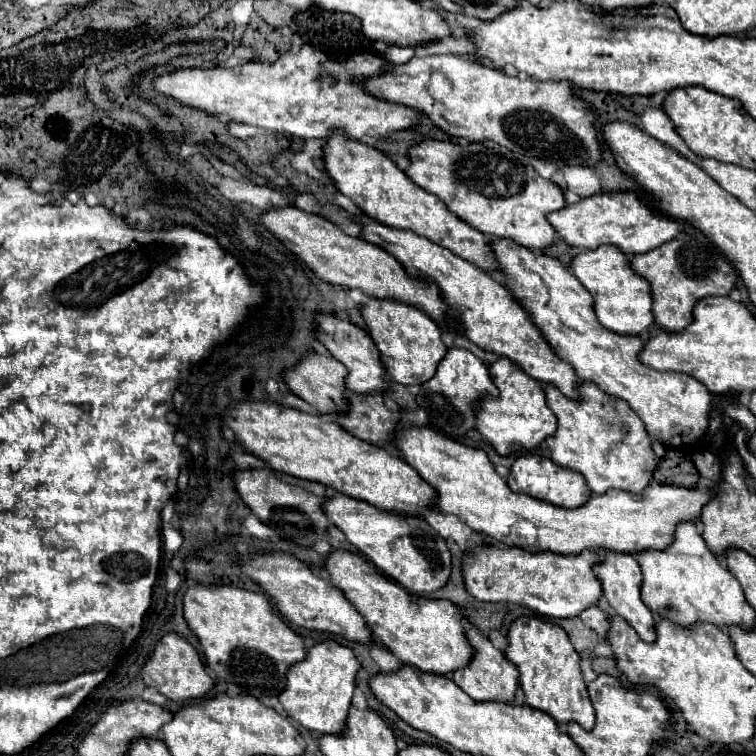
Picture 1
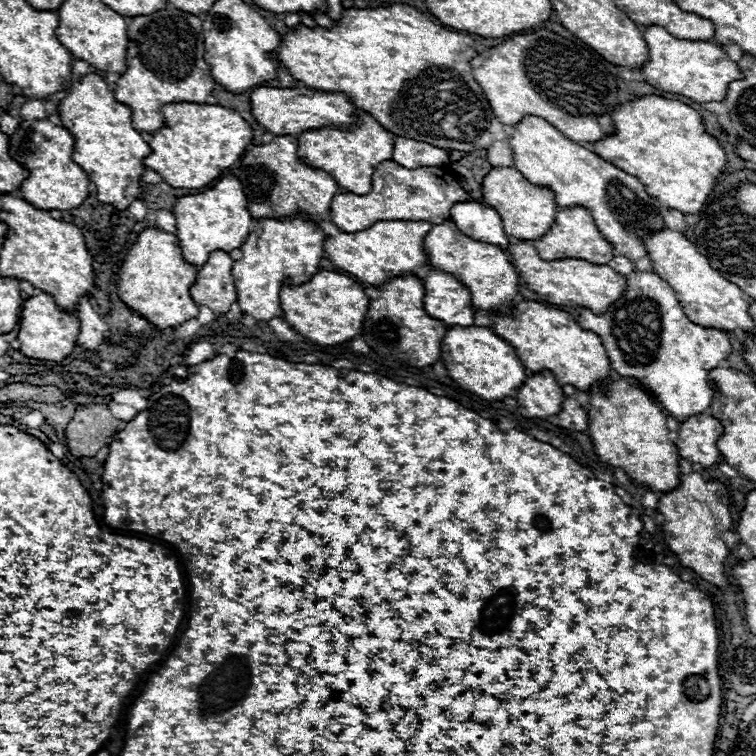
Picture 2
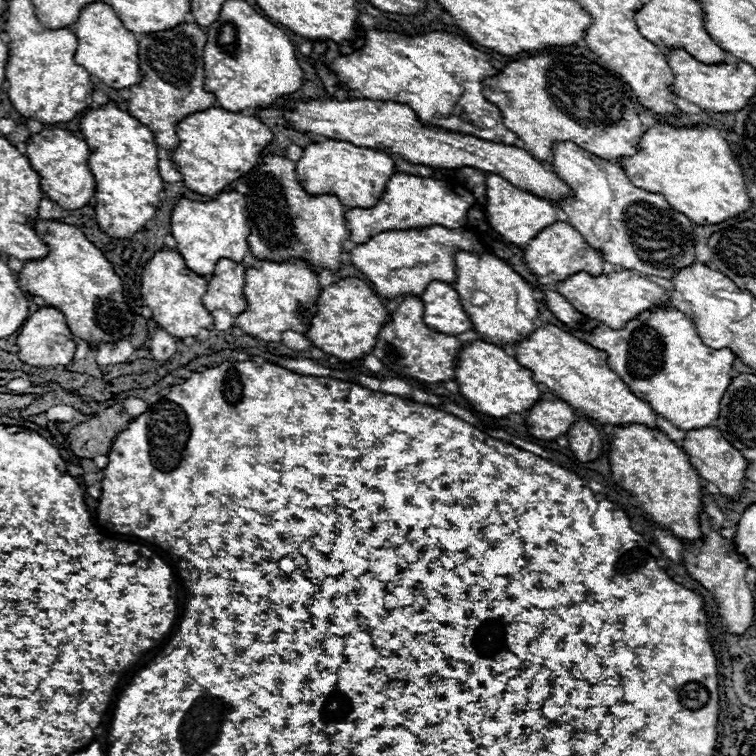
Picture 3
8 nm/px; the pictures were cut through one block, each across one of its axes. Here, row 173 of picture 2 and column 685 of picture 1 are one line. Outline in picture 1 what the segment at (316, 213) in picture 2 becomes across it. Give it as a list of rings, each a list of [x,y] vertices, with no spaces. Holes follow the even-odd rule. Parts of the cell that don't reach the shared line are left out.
[[[694,230],[690,236],[670,240],[650,252],[634,256],[630,266],[650,284],[654,322],[670,332],[682,330],[690,322],[696,300],[704,296],[728,296],[738,278],[736,268],[722,254],[718,254],[700,232]]]

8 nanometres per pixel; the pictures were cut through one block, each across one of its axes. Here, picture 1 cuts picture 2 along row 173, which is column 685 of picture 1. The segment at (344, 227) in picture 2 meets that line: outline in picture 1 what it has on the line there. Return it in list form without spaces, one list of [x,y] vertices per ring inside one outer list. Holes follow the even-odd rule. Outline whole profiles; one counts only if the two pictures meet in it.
[[[510,238],[490,242],[490,246],[498,262],[496,272],[504,276],[504,286],[530,314],[534,326],[542,332],[552,350],[568,362],[582,380],[592,380],[602,392],[626,400],[646,424],[648,434],[666,446],[690,448],[704,438],[708,410],[712,404],[720,404],[718,396],[688,374],[658,372],[642,366],[638,352],[644,340],[638,336],[620,336],[600,326],[592,308],[592,296],[556,258],[518,246],[510,242]]]

